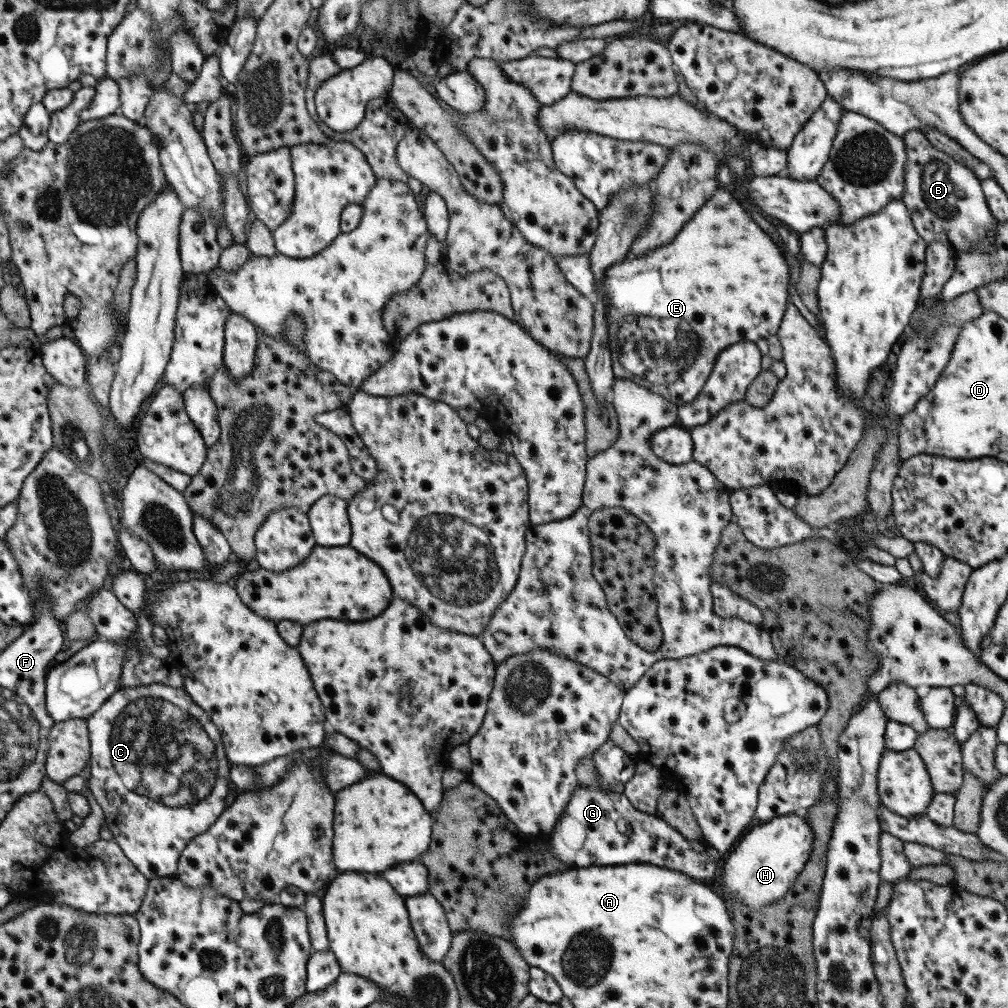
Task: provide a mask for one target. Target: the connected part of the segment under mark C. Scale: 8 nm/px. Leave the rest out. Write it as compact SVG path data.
M165 684L118 688L85 722L90 750L90 797L101 807L103 826L113 835L112 841L147 880L173 876L185 845L205 832L225 810L223 800L228 794L227 776L239 791L249 791L254 783L252 767L229 764L219 729L182 688Z

